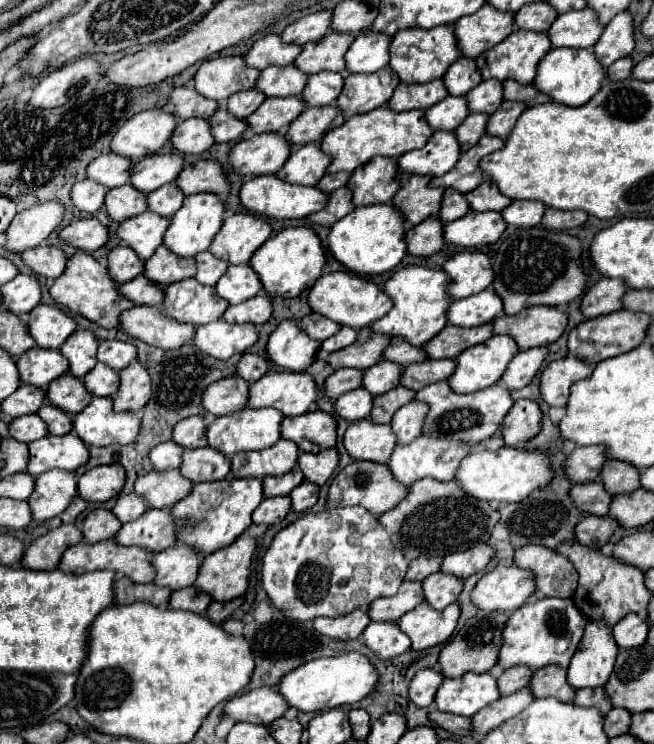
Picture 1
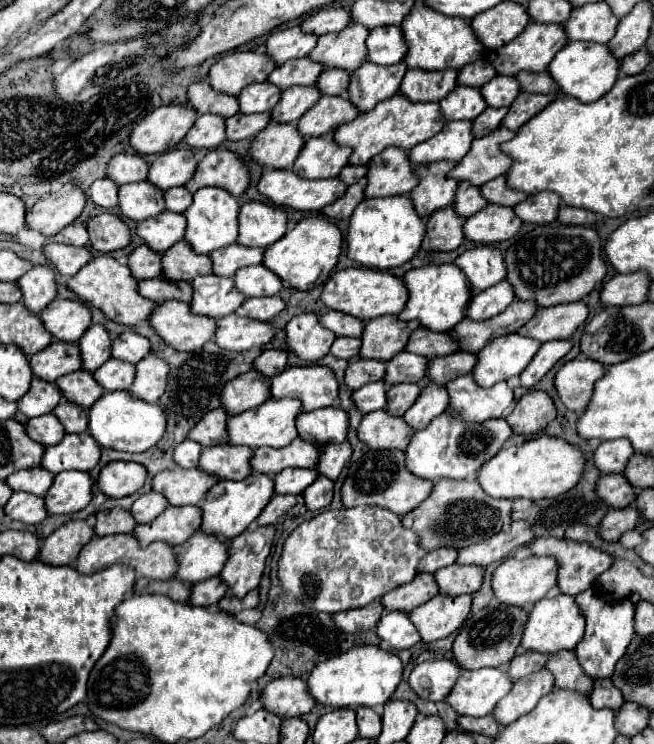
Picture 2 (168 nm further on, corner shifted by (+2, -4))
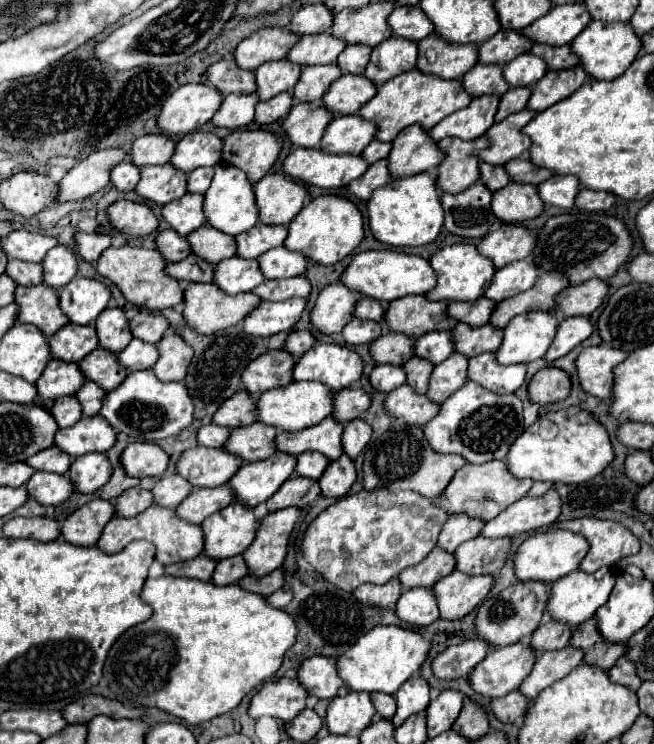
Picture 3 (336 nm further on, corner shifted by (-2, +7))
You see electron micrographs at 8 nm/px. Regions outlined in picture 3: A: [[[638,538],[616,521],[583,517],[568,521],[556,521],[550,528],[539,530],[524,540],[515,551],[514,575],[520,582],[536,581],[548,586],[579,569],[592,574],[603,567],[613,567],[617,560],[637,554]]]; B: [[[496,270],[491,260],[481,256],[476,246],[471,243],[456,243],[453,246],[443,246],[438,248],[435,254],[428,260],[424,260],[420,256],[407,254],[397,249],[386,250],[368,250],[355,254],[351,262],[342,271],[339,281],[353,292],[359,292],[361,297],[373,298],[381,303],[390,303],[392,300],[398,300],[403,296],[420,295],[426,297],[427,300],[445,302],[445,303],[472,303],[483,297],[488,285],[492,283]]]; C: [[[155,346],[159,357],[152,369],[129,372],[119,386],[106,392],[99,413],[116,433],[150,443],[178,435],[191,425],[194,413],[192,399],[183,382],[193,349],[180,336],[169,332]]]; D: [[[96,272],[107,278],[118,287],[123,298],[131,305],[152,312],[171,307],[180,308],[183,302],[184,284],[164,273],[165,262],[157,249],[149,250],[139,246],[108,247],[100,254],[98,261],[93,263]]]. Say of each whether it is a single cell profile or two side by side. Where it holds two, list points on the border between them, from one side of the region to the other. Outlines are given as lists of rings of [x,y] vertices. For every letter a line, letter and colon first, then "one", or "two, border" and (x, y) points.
A: two, border (550, 528), (568, 529), (579, 534), (586, 541), (588, 548), (579, 561), (579, 568)
B: two, border (429, 260), (429, 266), (434, 272), (436, 280), (433, 286), (423, 295)
C: two, border (151, 369), (155, 377), (161, 381), (182, 381)
D: one

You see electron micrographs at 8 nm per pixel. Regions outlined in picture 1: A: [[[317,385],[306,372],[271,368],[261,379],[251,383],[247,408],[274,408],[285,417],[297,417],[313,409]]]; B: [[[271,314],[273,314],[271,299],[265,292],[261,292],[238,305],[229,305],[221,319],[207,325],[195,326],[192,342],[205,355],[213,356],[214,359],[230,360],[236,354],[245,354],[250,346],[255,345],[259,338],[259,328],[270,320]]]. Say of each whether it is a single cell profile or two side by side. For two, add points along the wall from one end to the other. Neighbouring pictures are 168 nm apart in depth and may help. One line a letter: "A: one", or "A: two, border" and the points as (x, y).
A: one
B: two, border (221, 319), (228, 323), (251, 322), (258, 328)

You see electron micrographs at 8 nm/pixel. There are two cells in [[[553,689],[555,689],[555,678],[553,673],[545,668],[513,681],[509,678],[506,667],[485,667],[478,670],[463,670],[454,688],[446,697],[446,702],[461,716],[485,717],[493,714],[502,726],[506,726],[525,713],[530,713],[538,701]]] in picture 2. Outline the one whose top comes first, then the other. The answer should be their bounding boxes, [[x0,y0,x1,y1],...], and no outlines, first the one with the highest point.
[[446,667,514,717],[493,669,555,726]]

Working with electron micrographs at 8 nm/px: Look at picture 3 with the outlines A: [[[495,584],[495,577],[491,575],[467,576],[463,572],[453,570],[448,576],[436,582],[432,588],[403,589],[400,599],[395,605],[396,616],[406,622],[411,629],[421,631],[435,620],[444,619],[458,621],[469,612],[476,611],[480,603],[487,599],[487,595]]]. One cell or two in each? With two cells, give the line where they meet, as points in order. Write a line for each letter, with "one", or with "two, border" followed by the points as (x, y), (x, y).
A: two, border (431, 589), (436, 604), (439, 618)

